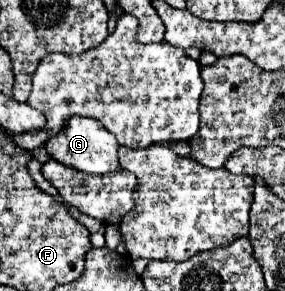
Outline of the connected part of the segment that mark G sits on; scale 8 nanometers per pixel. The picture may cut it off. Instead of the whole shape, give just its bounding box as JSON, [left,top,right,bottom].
[45,116,119,174]

